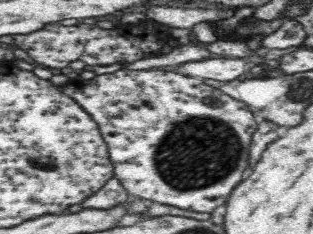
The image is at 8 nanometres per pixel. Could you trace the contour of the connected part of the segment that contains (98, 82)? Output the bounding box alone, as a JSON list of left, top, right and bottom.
[61,67,258,215]

